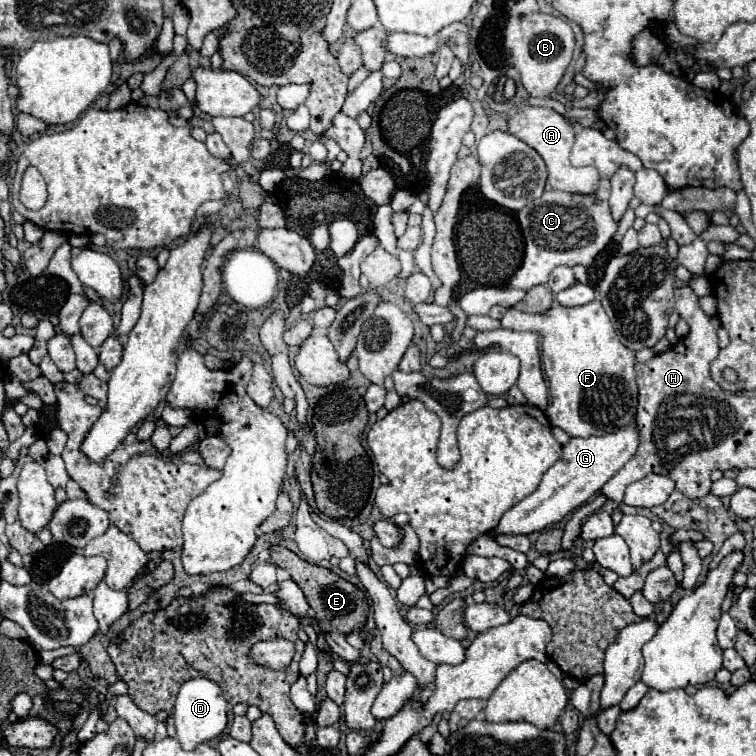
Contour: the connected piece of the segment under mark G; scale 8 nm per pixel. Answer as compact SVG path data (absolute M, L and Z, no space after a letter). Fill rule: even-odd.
M630 424L628 428L618 430L614 434L570 438L570 442L562 446L564 450L562 458L546 470L536 492L532 492L522 502L518 502L512 510L508 510L494 532L496 534L498 532L500 534L530 534L530 532L540 532L560 522L568 512L586 504L592 494L600 492L604 482L612 478L612 474L616 474L632 458L632 454L636 452L636 446L638 446L636 424Z

